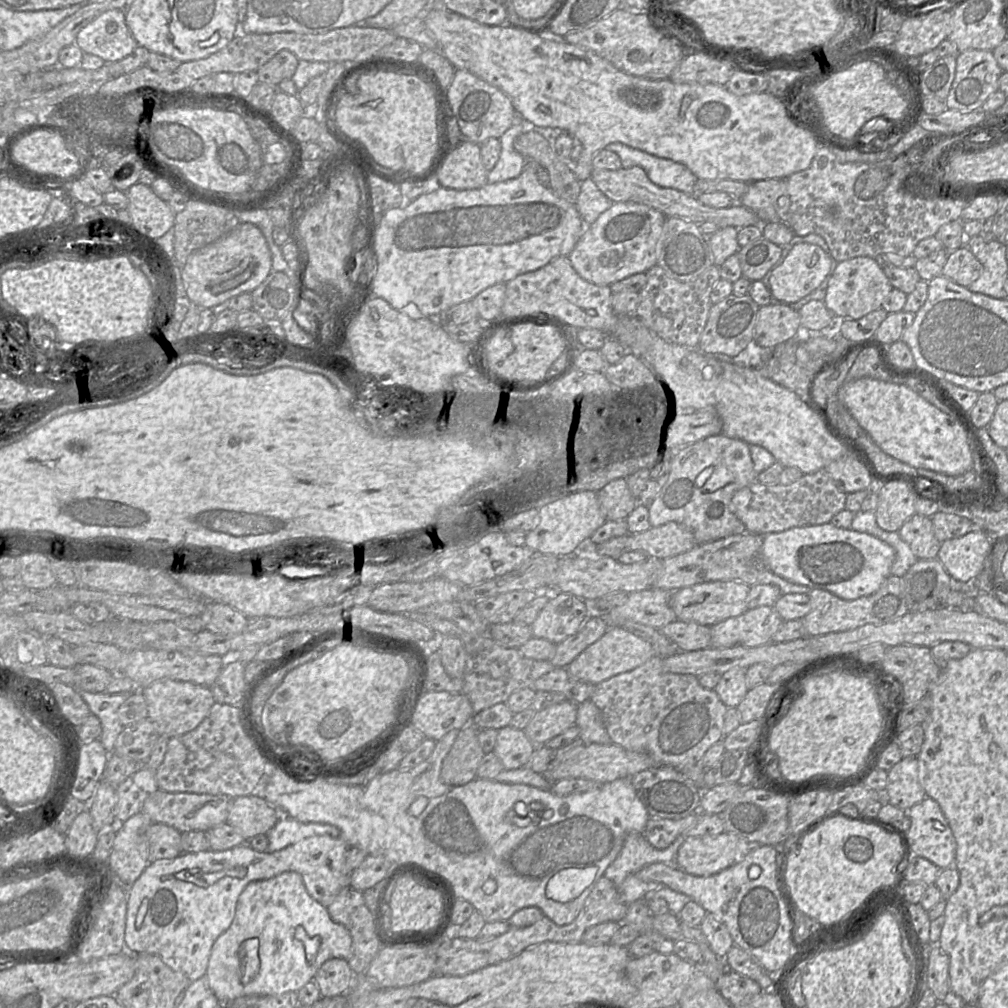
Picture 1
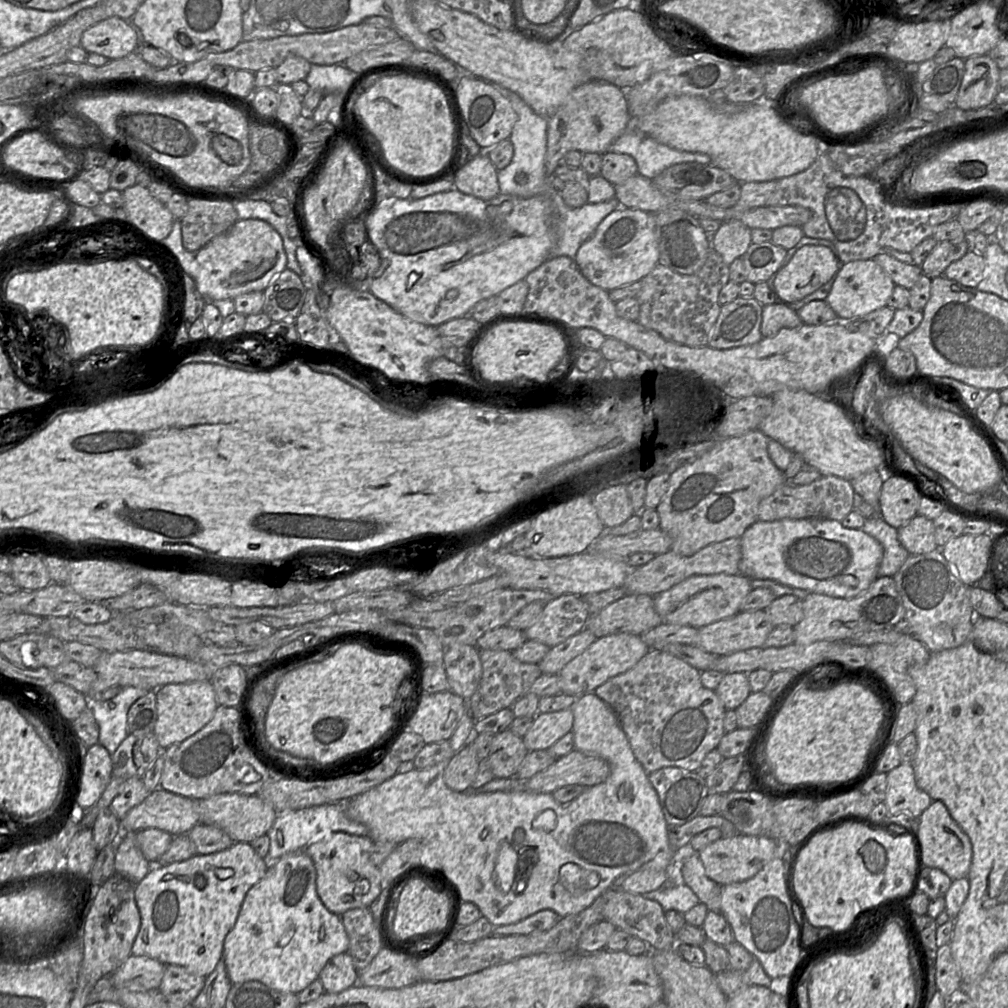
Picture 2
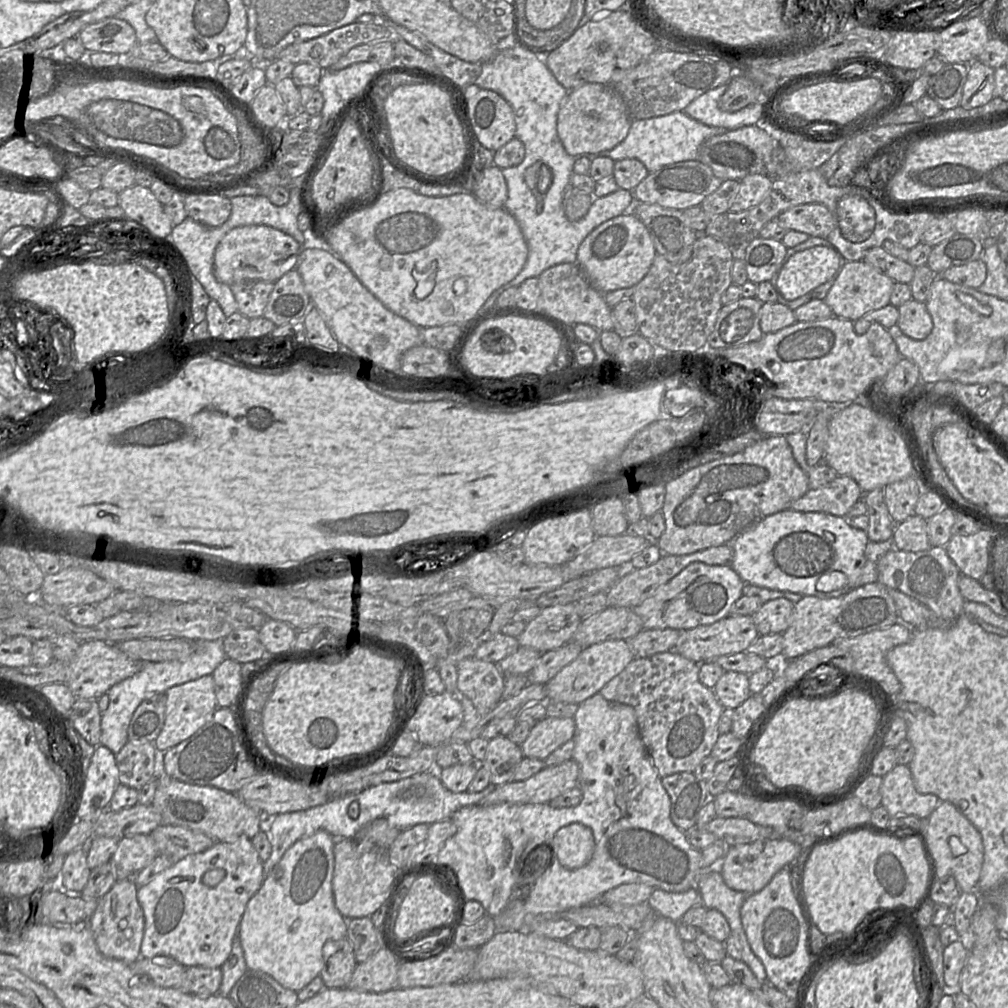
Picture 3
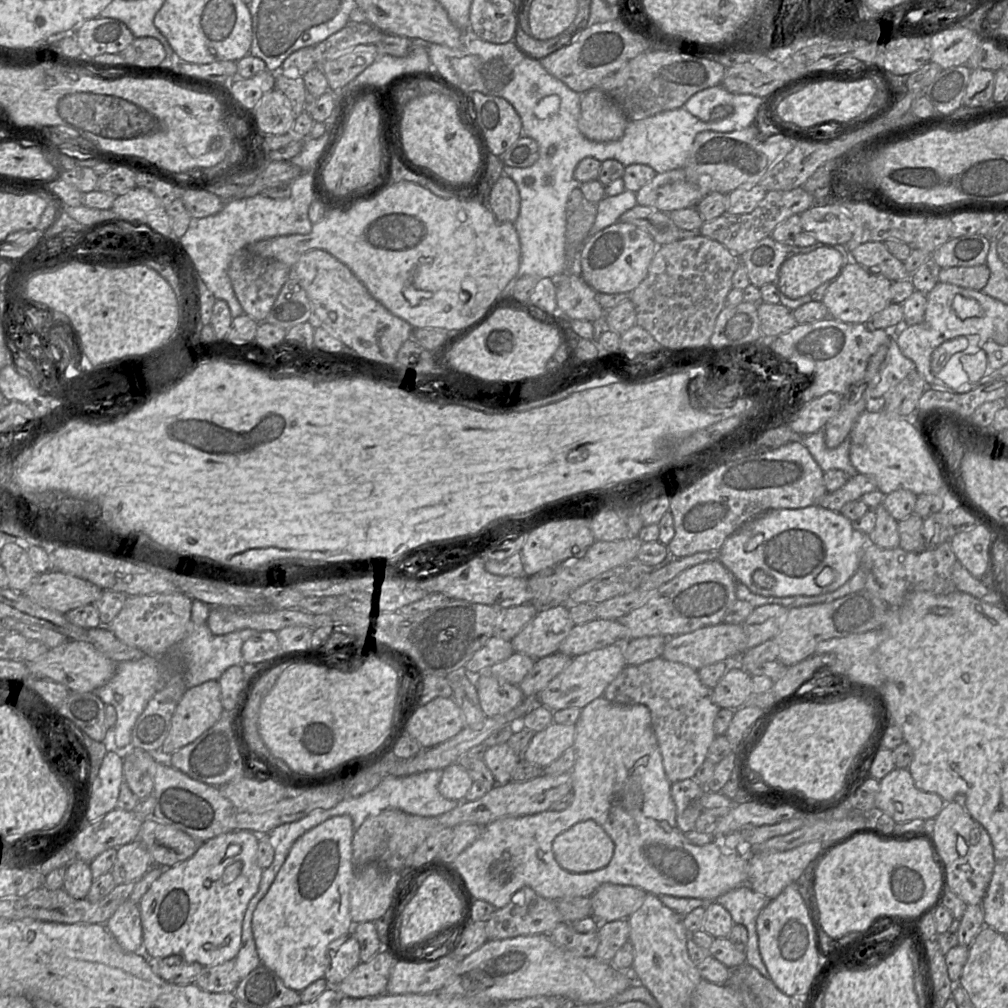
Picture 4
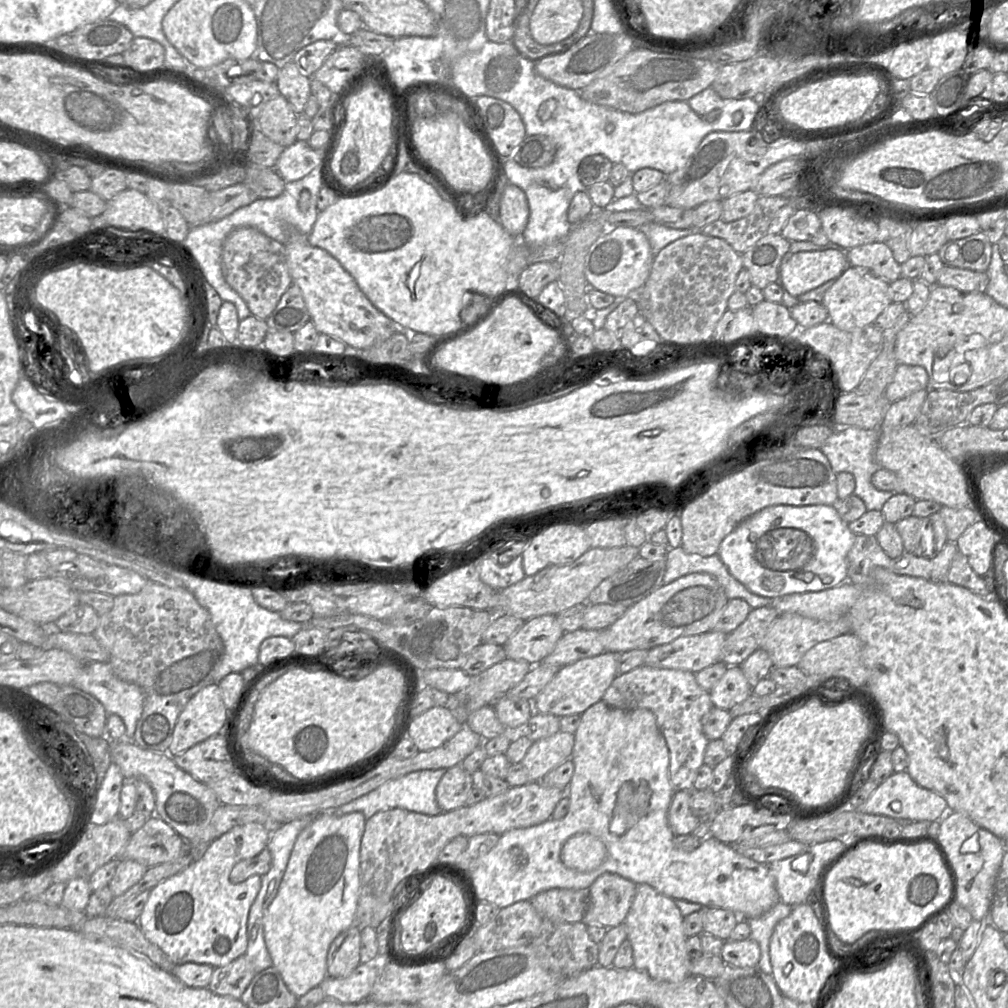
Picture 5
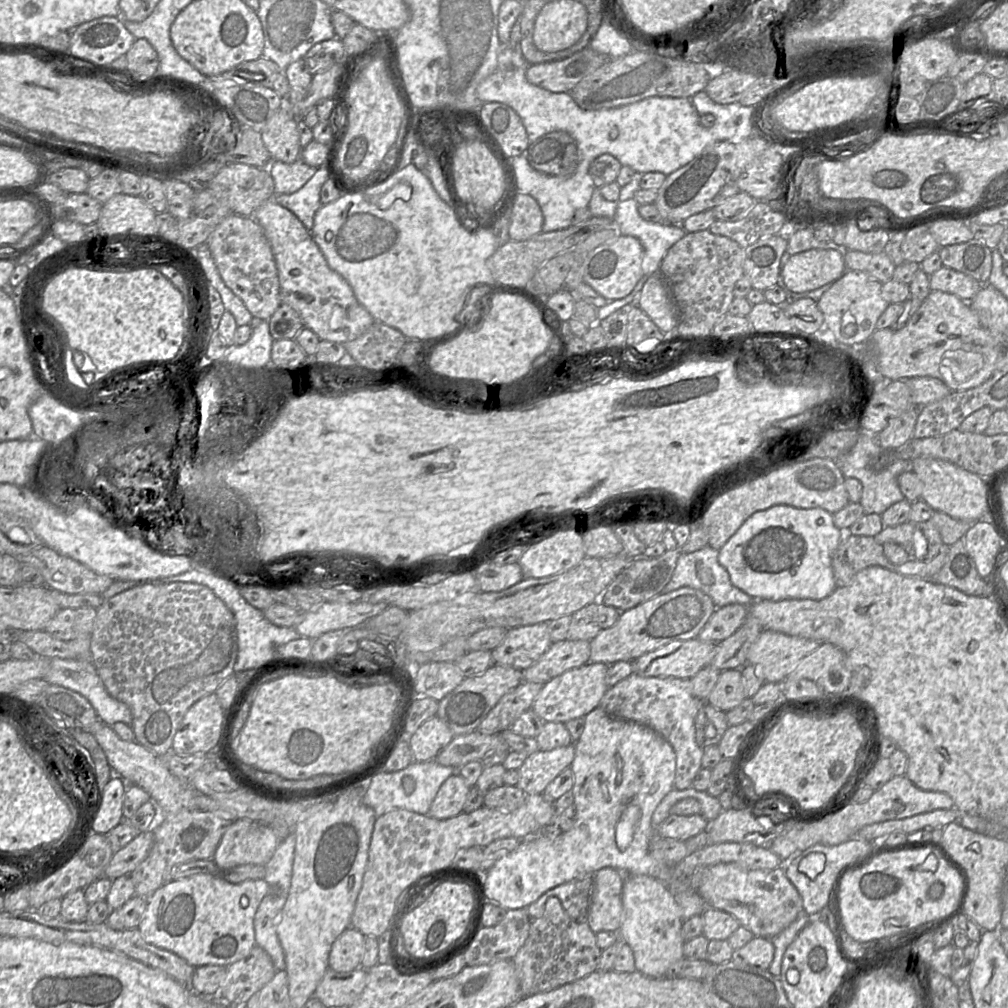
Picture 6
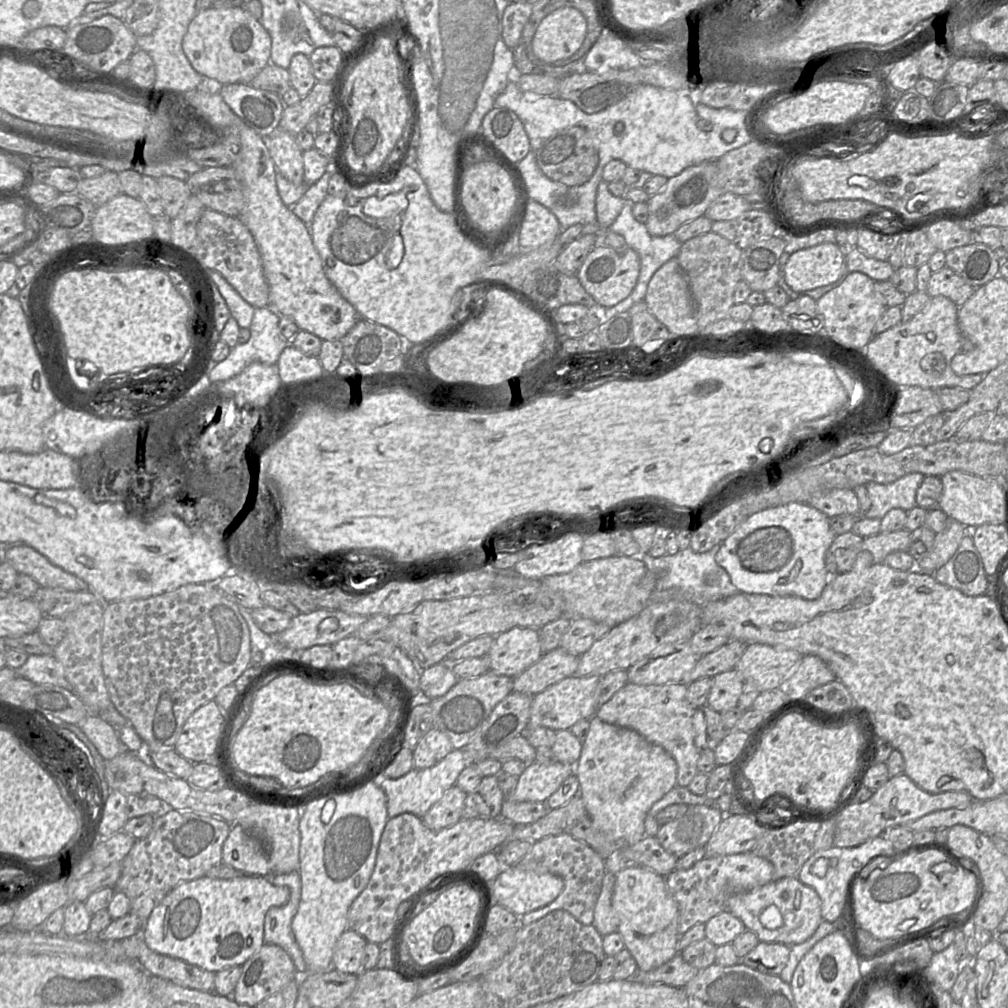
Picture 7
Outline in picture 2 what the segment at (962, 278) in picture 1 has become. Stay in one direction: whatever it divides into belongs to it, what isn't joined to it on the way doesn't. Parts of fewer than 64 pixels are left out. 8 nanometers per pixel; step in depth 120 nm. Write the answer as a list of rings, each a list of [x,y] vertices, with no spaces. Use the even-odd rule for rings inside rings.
[[[969,250],[962,258],[952,262],[943,275],[960,284],[976,288],[983,279],[984,258],[981,253]]]

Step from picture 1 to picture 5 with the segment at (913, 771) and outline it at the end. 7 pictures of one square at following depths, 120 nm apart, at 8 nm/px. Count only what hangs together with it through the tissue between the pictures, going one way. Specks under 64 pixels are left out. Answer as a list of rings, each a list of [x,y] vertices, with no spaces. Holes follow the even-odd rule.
[[[905,770],[894,772],[878,785],[865,803],[855,810],[867,814],[887,816],[896,820],[934,821],[941,819],[949,811],[949,807],[941,795],[918,785]]]

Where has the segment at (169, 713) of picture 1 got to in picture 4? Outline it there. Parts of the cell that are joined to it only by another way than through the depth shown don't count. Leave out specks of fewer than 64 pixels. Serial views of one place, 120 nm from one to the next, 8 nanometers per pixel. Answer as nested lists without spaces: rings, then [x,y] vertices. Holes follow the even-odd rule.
[[[218,680],[186,689],[173,713],[162,752],[171,754],[196,740],[218,721],[223,710]]]

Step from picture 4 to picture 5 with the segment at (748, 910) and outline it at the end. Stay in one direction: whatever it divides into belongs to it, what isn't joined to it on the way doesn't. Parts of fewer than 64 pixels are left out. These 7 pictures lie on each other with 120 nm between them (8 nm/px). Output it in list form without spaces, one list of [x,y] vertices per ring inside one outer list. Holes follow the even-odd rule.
[[[779,902],[763,915],[745,919],[751,929],[750,938],[755,940],[760,947],[760,960],[757,967],[767,975],[772,975],[769,944],[773,930],[779,921],[790,914],[791,910],[790,905]]]

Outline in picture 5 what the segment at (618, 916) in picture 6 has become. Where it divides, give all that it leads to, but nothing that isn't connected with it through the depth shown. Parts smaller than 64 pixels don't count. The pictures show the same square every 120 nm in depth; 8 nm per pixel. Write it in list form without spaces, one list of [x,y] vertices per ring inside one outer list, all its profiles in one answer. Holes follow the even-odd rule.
[[[613,873],[599,876],[589,888],[589,904],[582,922],[586,926],[599,925],[613,928],[623,924],[636,895],[637,884]]]

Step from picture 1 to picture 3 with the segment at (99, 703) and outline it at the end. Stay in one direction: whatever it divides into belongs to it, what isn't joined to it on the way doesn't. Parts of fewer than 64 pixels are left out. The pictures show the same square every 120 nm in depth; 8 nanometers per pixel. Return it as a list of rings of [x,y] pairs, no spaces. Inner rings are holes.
[[[223,639],[196,641],[196,651],[185,660],[145,663],[133,676],[113,685],[107,692],[109,705],[101,714],[100,745],[106,746],[115,755],[128,742],[128,727],[137,707],[147,698],[165,693],[169,688],[210,675],[226,658]]]

